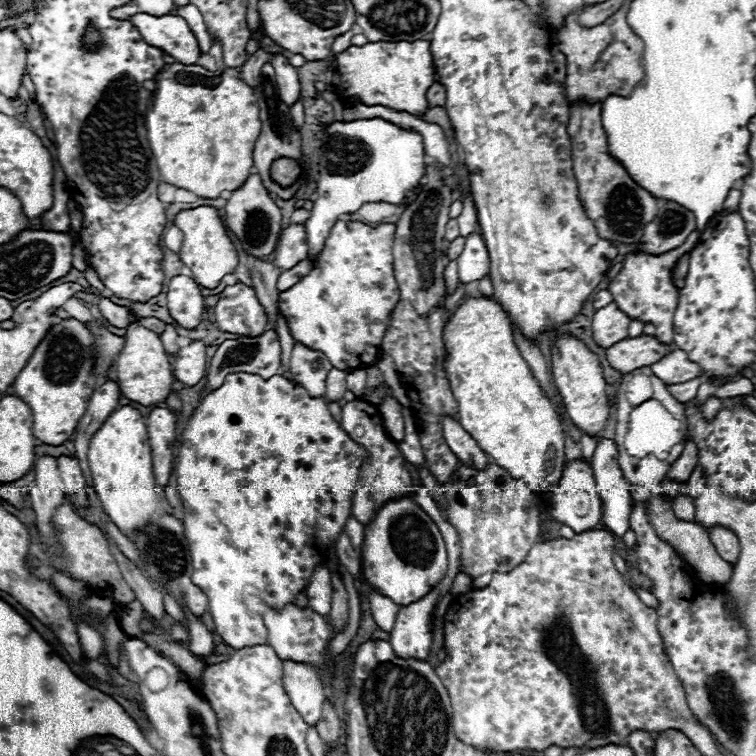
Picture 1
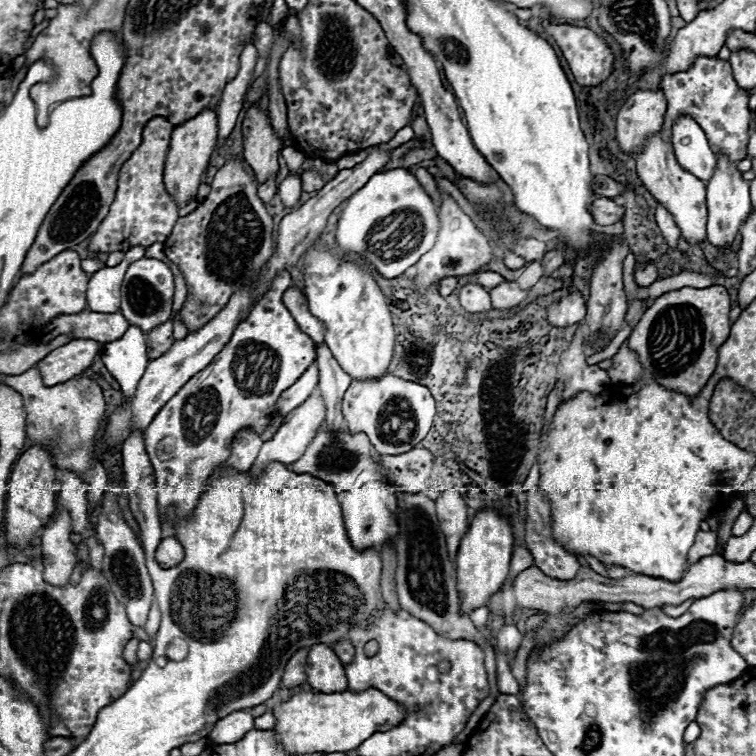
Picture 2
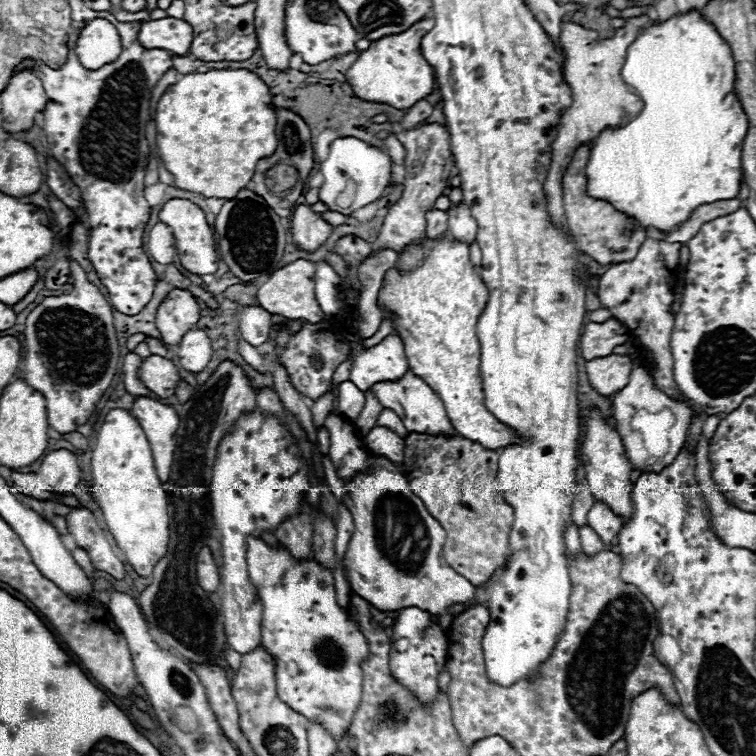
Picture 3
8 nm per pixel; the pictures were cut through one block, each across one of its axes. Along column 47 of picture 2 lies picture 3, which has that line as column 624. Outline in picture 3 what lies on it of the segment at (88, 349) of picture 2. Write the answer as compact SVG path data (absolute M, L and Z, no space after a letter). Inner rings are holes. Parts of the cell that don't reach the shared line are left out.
M610 354L610 356L594 358L594 360L586 362L588 382L600 396L610 396L616 390L624 388L628 382L630 370L632 370L630 356Z

